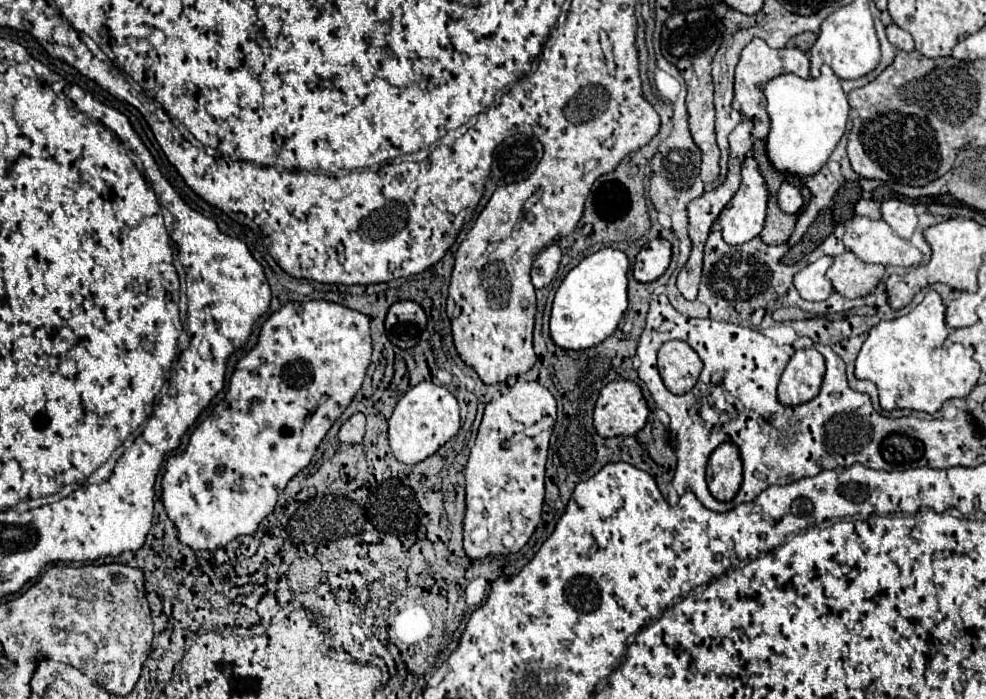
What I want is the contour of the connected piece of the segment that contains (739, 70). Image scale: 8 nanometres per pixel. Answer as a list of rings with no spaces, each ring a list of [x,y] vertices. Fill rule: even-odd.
[[[753,39],[743,51],[741,51],[741,59],[735,67],[735,97],[733,97],[733,109],[739,111],[741,115],[749,117],[755,127],[753,127],[753,137],[755,139],[765,139],[767,137],[767,127],[769,127],[769,119],[767,119],[767,111],[765,111],[765,99],[763,93],[759,91],[759,83],[765,83],[767,79],[773,79],[775,75],[781,73],[795,73],[803,79],[809,77],[809,59],[803,51],[799,49],[771,49],[763,39]]]

